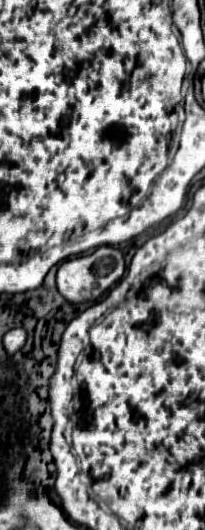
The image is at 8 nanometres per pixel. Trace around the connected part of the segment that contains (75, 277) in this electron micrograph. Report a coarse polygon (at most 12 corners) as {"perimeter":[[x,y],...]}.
{"perimeter":[[100,246],[62,262],[58,292],[98,300],[122,278],[122,252]]}

